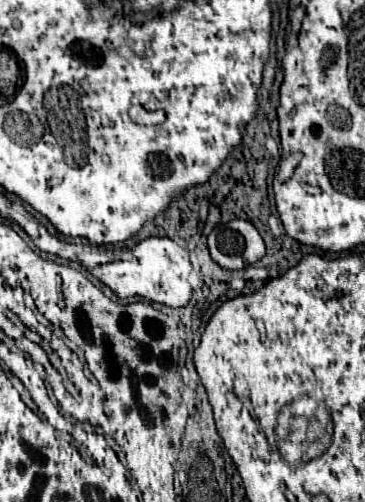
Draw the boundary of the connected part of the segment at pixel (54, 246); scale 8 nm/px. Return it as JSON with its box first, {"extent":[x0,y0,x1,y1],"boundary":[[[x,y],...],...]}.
{"extent":[32,227,66,257],"boundary":[[[42,227],[40,235],[36,239],[32,239],[32,241],[44,253],[54,253],[58,257],[66,257],[66,243],[60,241],[56,235],[52,235],[46,227]]]}

